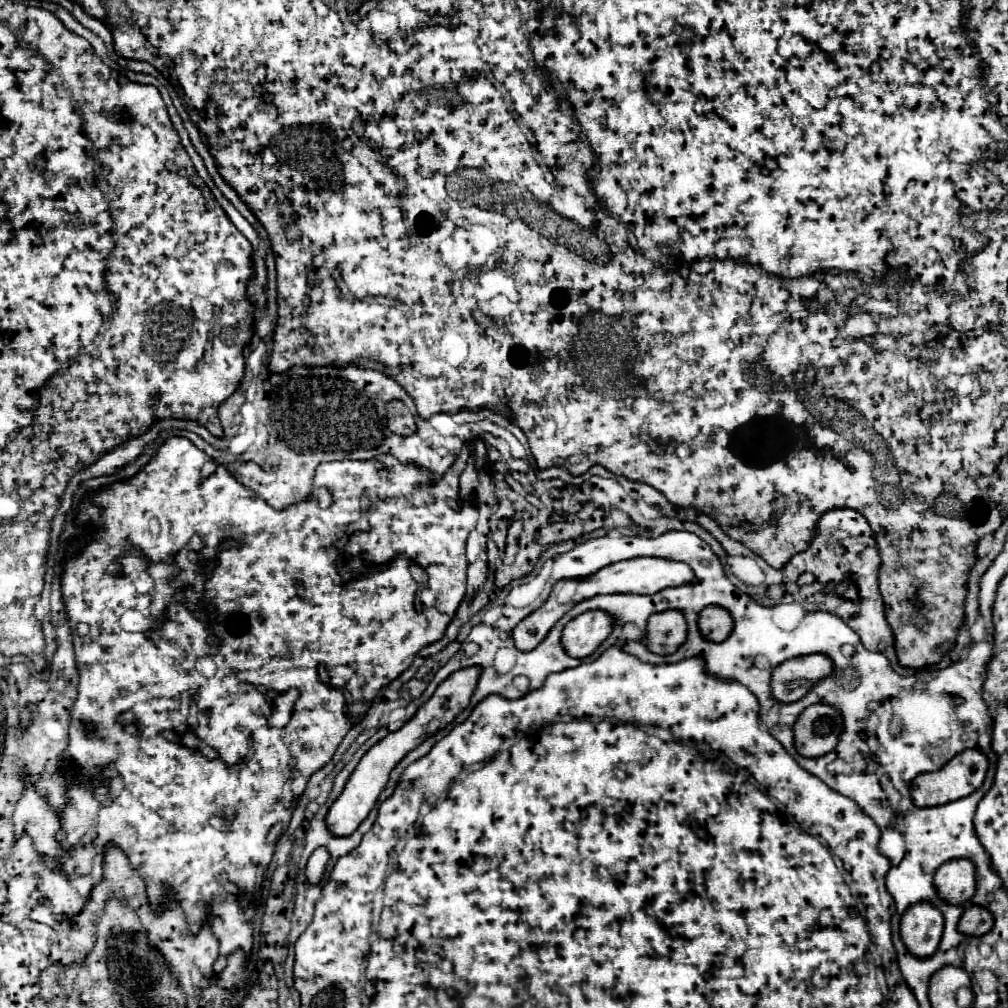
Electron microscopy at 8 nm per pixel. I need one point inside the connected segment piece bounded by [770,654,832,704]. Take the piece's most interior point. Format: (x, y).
(814, 667)

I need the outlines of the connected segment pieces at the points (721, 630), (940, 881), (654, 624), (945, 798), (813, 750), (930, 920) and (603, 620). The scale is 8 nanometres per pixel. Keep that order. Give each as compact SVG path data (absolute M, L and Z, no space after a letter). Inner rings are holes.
M706 606L700 612L698 628L708 642L724 642L732 632L732 618L720 606Z
M948 860L934 874L934 888L948 904L966 904L976 890L976 868L970 860Z
M678 610L652 614L646 626L646 648L654 654L674 654L686 640L686 620Z
M964 750L964 752L956 754L940 770L924 772L924 774L916 776L912 780L912 788L910 788L912 802L916 806L924 808L924 806L940 806L940 804L948 804L948 802L954 802L958 798L964 798L982 786L982 782L986 778L986 770L988 770L988 760L980 750Z
M828 704L808 706L794 724L794 746L800 756L818 758L828 754L842 732L842 716Z
M926 904L910 906L900 920L900 936L908 948L908 952L916 958L930 958L940 944L944 930L942 914Z
M588 610L562 630L562 648L572 658L590 656L612 632L612 618L602 610Z

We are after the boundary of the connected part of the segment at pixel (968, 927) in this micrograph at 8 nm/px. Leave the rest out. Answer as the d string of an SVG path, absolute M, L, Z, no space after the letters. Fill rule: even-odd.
M976 904L968 906L968 908L964 910L960 922L958 922L958 930L960 930L962 934L966 934L966 936L976 936L976 938L980 938L980 936L984 936L986 932L990 932L992 926L994 926L992 914L990 914L986 908L976 906Z

